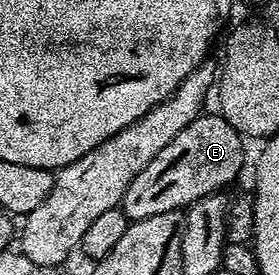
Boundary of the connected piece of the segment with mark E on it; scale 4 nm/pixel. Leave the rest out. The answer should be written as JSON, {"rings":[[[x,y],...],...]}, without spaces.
{"rings":[[[220,113],[198,115],[159,157],[127,185],[127,193],[121,198],[120,208],[131,221],[155,217],[155,213],[188,209],[199,197],[224,192],[228,183],[237,179],[241,162],[245,159],[243,136]]]}

